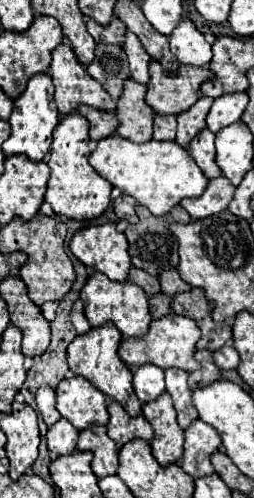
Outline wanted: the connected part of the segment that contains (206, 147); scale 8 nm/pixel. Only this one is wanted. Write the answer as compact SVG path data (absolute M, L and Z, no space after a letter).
M203 129L189 145L189 153L193 155L195 163L201 167L201 171L205 171L205 175L209 179L217 179L221 177L221 171L215 163L215 135L209 129Z

